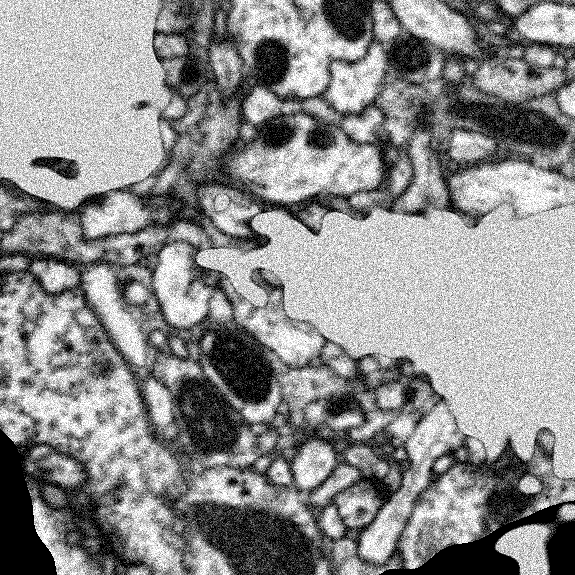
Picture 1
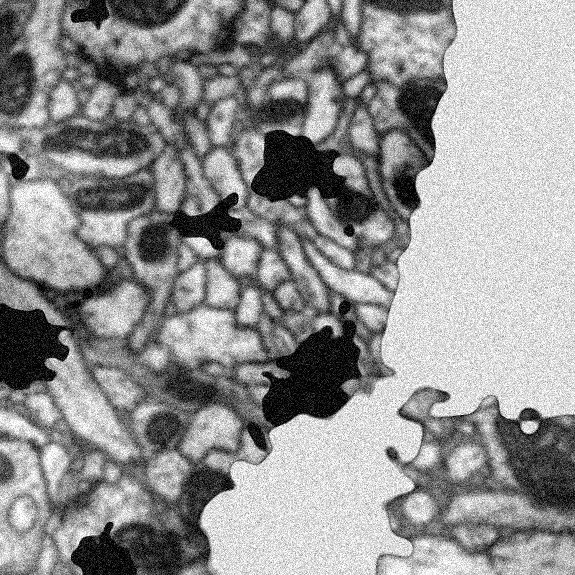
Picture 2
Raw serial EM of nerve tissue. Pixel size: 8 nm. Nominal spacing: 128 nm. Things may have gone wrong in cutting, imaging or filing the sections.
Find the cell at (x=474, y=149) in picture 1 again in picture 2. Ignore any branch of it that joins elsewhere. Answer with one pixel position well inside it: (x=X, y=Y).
(x=113, y=315)

